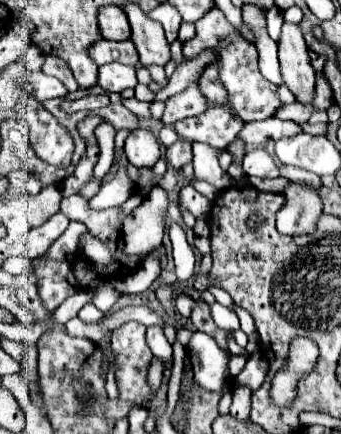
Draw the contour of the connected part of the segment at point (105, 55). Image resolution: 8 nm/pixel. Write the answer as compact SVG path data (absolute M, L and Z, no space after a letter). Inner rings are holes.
M99 39L89 47L89 55L97 67L119 61L125 65L137 65L139 55L135 55L135 45L131 41L107 41Z

